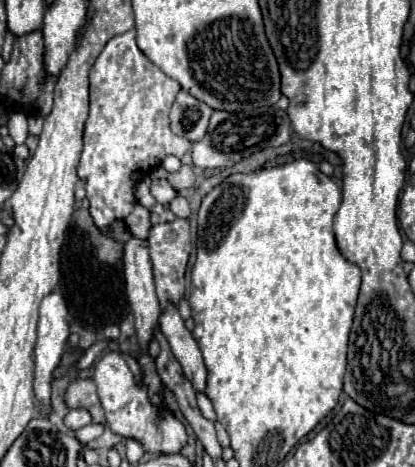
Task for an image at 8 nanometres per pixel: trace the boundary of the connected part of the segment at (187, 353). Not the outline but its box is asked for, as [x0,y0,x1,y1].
[159,305,207,393]

